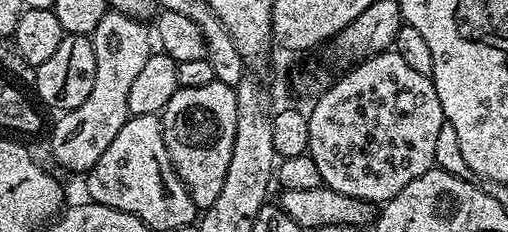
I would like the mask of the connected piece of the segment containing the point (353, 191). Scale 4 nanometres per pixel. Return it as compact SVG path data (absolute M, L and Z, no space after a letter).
M387 50L379 52L377 56L370 56L367 60L353 65L349 71L339 76L342 77L339 80L337 77L330 87L313 101L313 104L315 103L314 109L309 109L308 134L310 135L310 144L308 154L316 162L316 170L320 170L320 178L325 187L352 198L371 200L375 206L378 206L385 201L391 200L396 194L407 191L413 185L410 184L413 180L420 179L429 168L433 169L435 167L436 138L439 137L440 128L446 118L444 110L440 106L440 94L436 94L436 86L430 76L412 70L395 50Z

